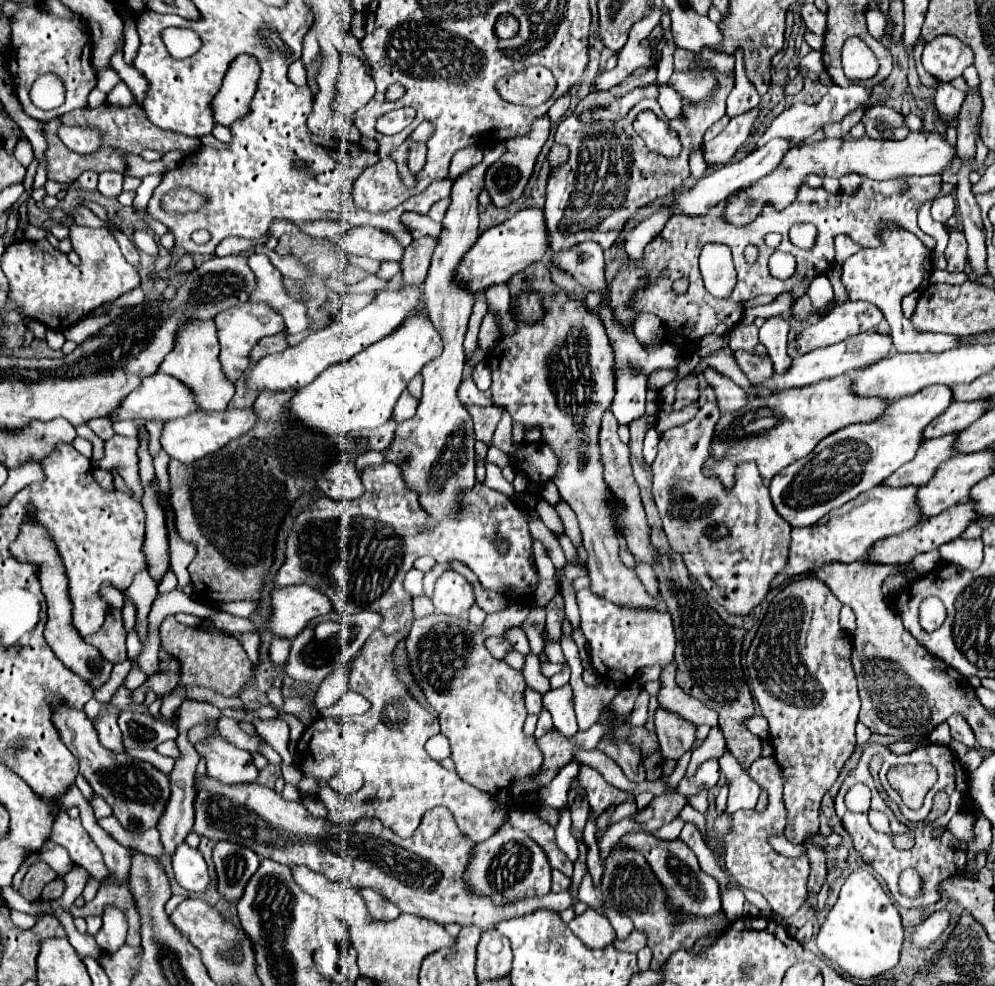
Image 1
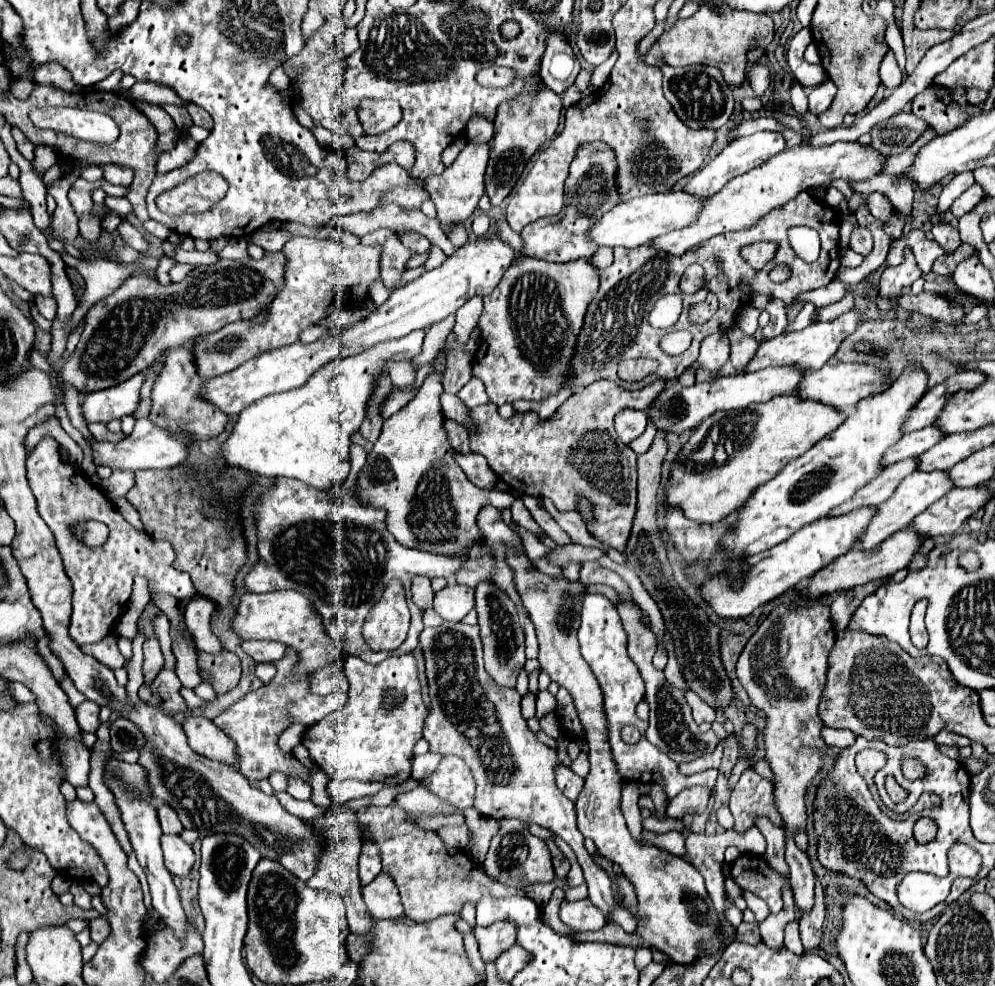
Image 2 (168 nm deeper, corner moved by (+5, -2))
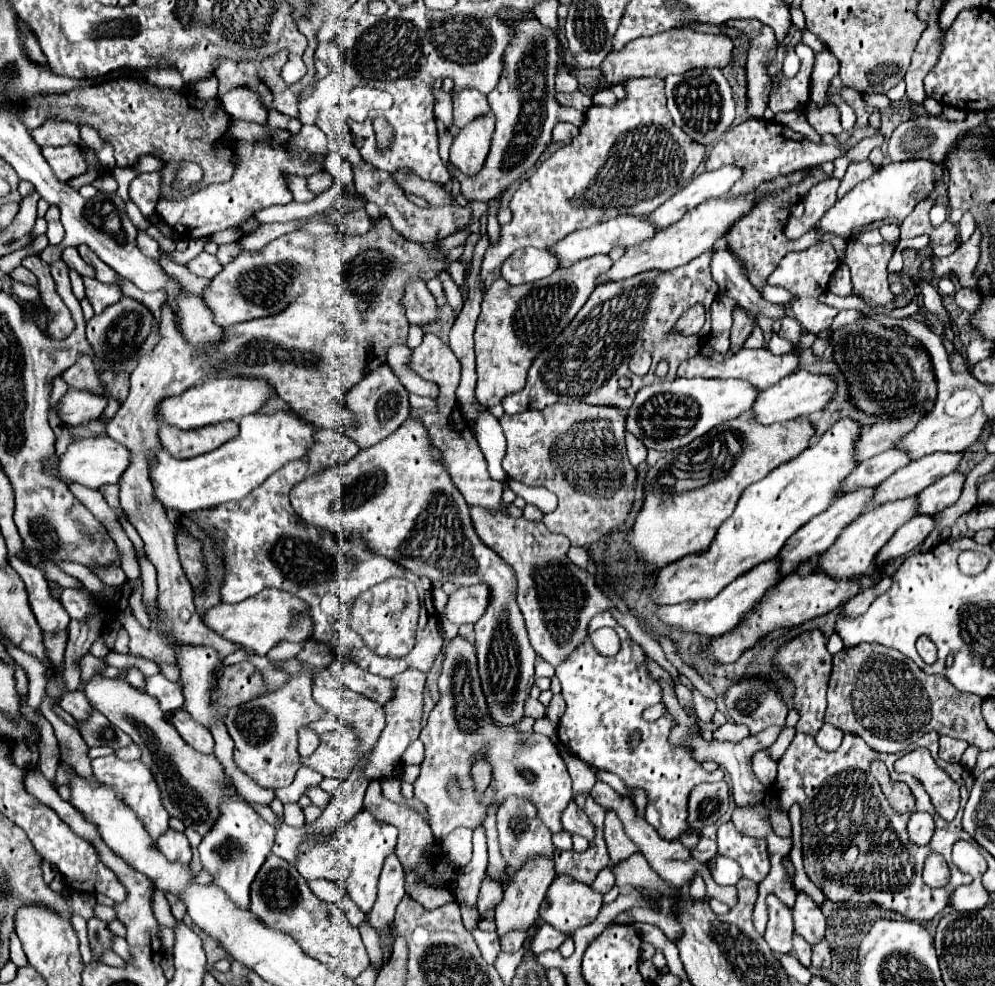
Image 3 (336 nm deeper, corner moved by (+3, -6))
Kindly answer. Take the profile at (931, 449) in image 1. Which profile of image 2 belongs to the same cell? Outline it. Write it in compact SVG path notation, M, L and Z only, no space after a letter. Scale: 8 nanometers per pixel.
M904 459L904 461L898 461L890 467L886 467L876 479L872 479L872 483L868 483L860 491L856 491L856 495L852 499L848 499L848 503L844 503L844 507L836 507L836 511L830 511L828 517L846 515L846 513L862 509L862 507L878 507L880 503L884 503L888 499L888 495L894 493L898 483L912 471L916 471L916 459Z

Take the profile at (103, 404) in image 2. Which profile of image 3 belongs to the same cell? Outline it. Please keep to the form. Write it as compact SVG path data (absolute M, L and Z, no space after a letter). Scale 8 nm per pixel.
M72 389L60 401L60 407L58 407L60 419L64 423L72 423L72 425L90 423L102 415L102 411L106 409L106 403L108 403L106 399L108 399L106 395Z

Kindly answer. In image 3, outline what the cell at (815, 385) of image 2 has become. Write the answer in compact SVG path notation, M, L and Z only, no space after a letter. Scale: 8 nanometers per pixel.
M800 369L794 375L788 375L788 379L782 379L774 387L762 391L762 395L758 395L752 411L760 423L790 421L796 417L806 417L806 415L824 411L824 407L834 399L834 393L836 393L836 381L832 375L810 373L810 371Z

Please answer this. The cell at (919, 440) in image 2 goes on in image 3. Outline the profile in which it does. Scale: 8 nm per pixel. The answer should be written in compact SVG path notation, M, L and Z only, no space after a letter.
M900 447L884 451L872 459L866 459L854 469L854 475L846 479L844 491L856 491L860 487L876 487L882 481L886 481L894 471L904 467L908 461L910 457Z

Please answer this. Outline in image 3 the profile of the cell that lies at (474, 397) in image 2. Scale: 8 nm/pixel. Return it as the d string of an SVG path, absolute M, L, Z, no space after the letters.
M480 409L476 421L478 421L476 423L476 439L480 443L480 449L486 457L486 461L488 461L490 477L500 483L506 483L508 475L504 473L504 469L500 465L504 451L506 451L506 439L502 433L502 427L500 427L498 419L488 409Z

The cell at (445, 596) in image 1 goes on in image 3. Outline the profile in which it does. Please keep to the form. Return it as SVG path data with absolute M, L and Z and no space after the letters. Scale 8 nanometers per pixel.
M484 583L470 585L470 587L458 587L446 603L446 617L448 621L462 625L462 623L476 623L484 611L490 597L490 589L484 587Z

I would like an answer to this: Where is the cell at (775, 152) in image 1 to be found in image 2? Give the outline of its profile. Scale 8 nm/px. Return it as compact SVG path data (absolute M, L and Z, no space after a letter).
M684 191L636 197L632 201L618 203L616 207L612 207L612 211L604 213L602 219L594 227L590 227L588 239L592 239L598 247L628 247L628 249L640 247L660 235L682 229L688 223L694 223L698 211L702 209L702 203L704 199L696 199Z

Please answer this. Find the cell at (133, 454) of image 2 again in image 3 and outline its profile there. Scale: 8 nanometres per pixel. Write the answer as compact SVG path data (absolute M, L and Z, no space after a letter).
M98 435L90 439L74 441L68 451L58 459L58 477L64 483L80 483L92 489L98 489L106 483L118 483L122 473L130 467L132 453L122 443L110 439L108 435Z

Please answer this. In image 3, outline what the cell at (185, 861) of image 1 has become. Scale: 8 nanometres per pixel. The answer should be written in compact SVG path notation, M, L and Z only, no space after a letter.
M168 829L168 831L156 841L156 847L158 847L158 849L164 853L164 857L170 859L172 863L188 865L190 859L192 859L190 843L188 843L188 839L186 839L184 833L178 833L178 831Z

